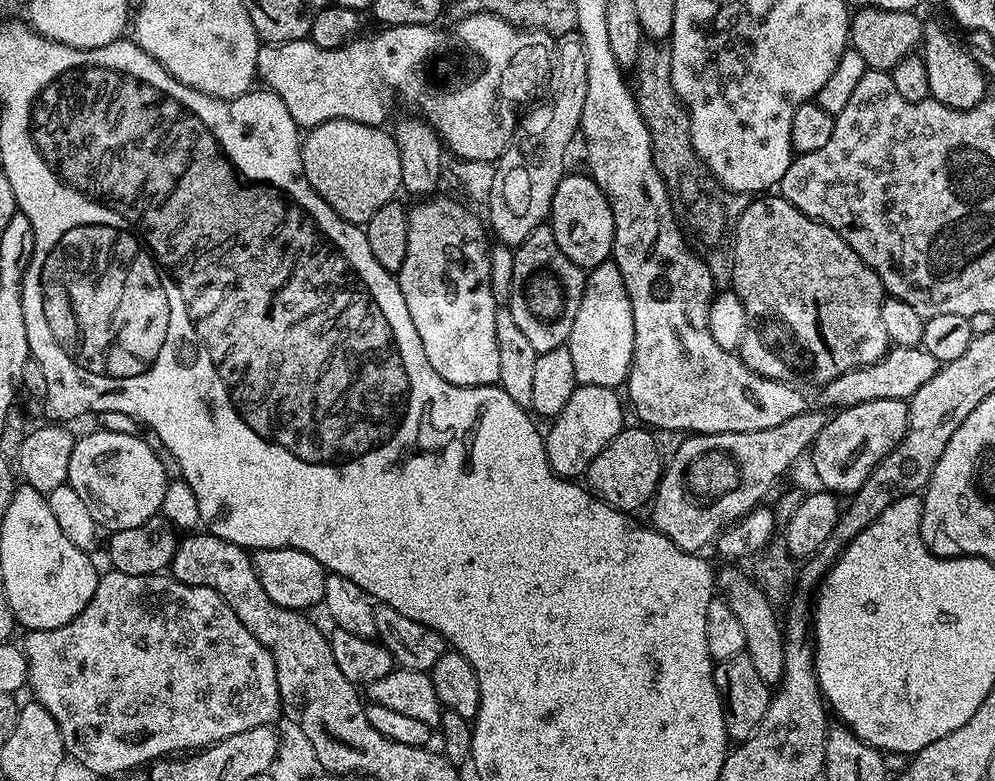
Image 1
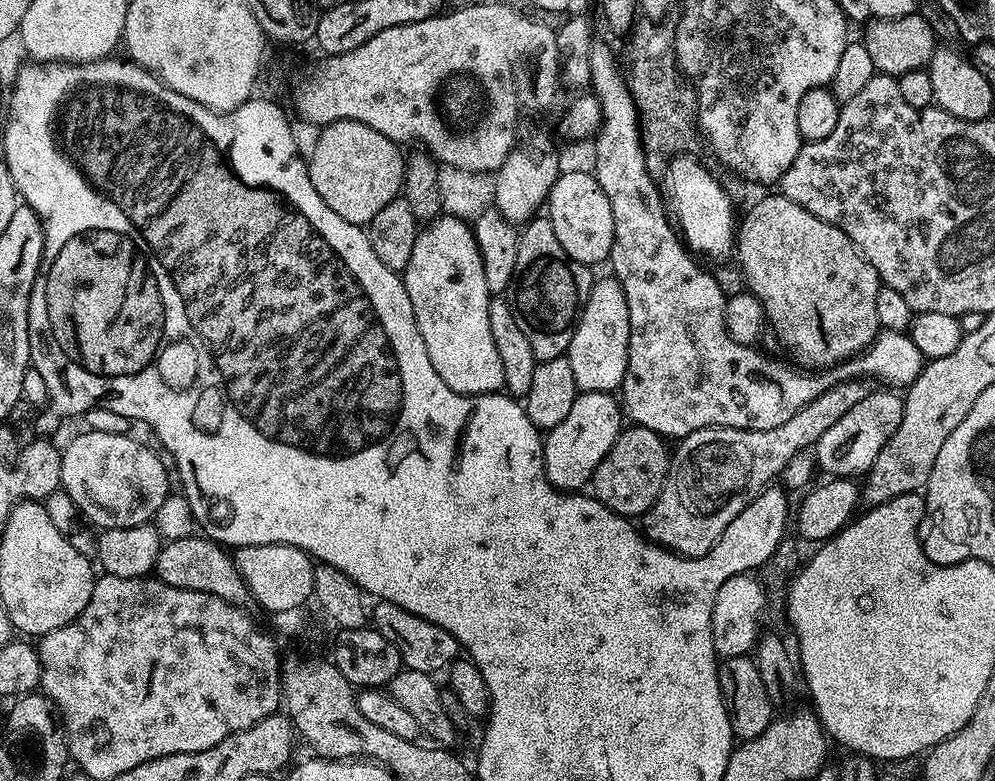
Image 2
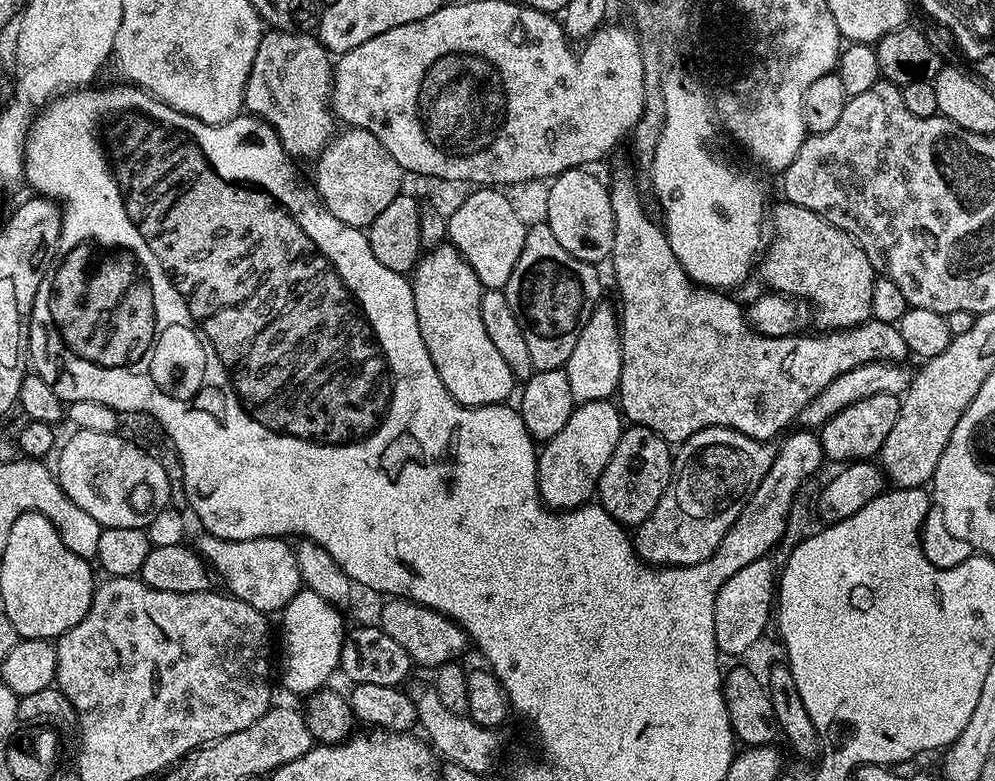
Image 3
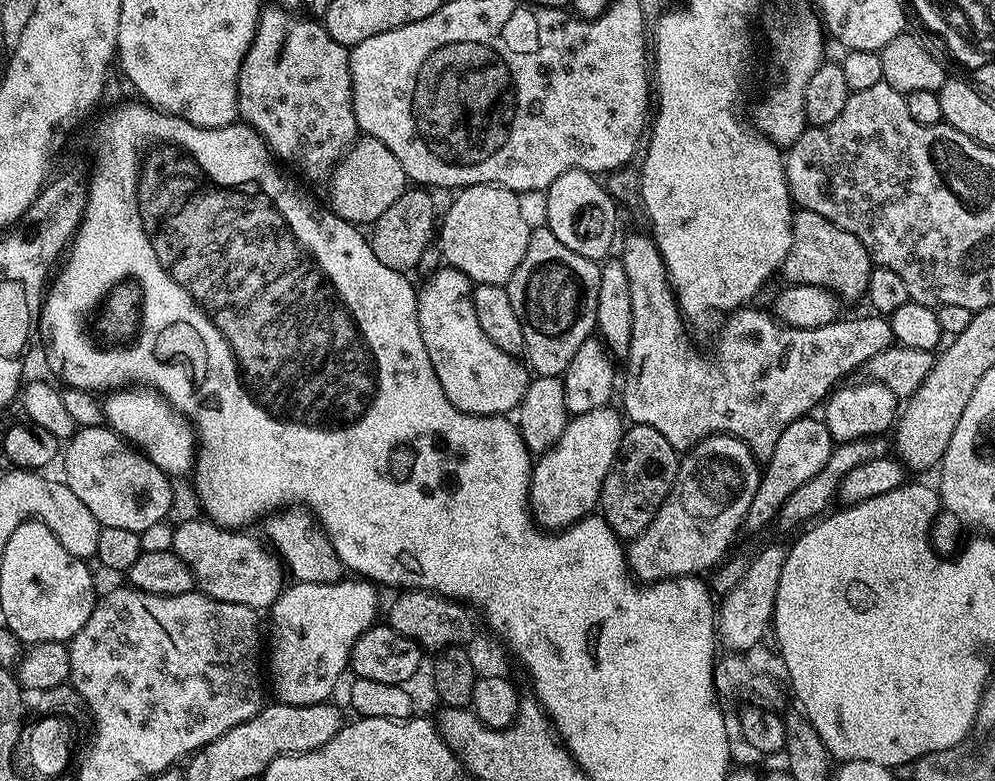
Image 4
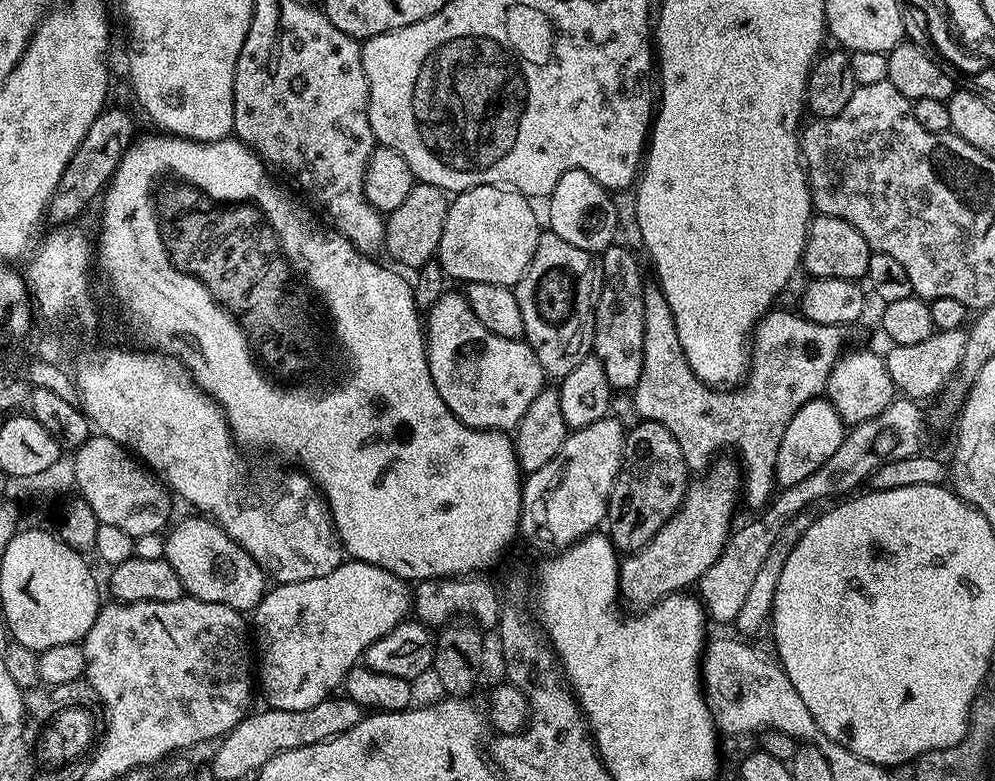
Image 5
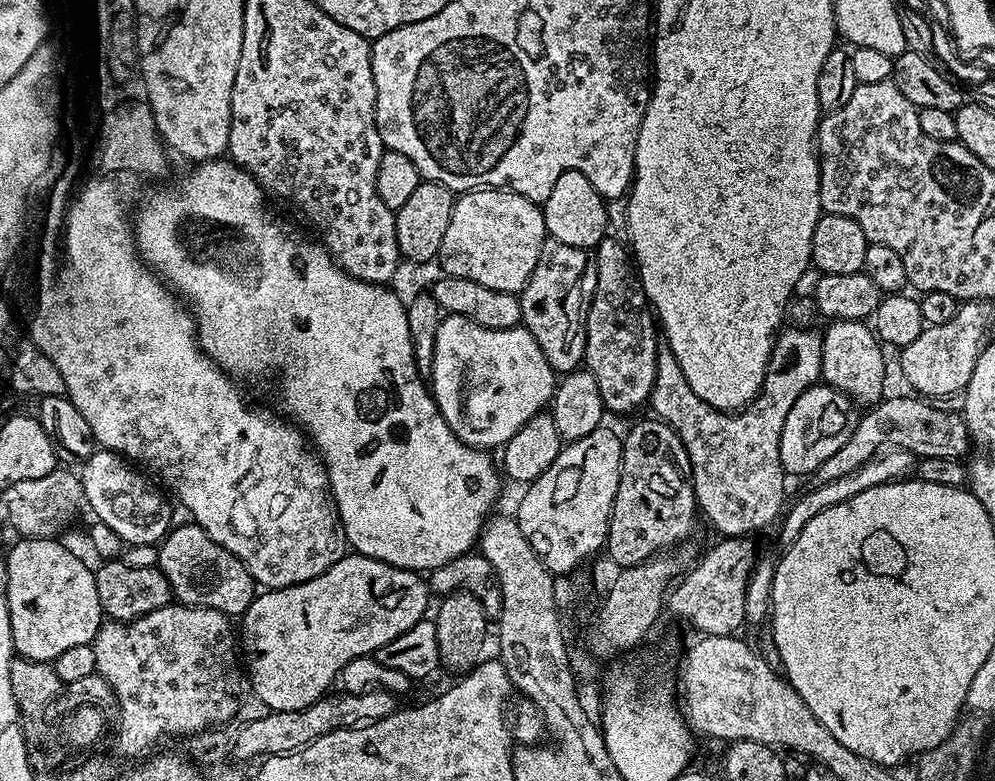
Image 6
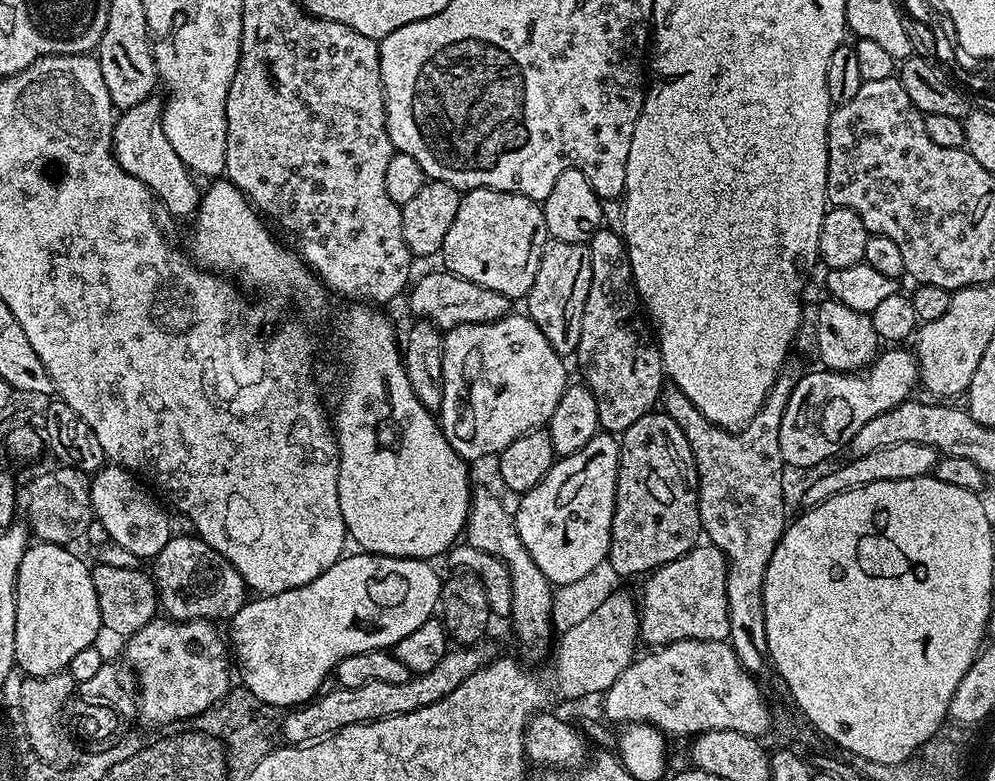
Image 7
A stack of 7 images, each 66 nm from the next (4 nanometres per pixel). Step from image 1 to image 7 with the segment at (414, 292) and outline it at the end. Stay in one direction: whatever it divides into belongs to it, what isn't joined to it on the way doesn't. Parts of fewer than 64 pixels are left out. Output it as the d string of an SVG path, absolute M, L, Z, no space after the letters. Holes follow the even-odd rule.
M509 314L503 316L501 320L495 320L489 324L463 324L457 328L449 328L444 332L444 349L442 350L442 406L438 413L438 423L444 430L445 438L450 442L450 446L458 455L466 461L475 462L483 456L495 457L506 446L510 446L510 442L514 442L514 438L518 438L522 434L526 434L535 428L544 428L547 425L550 414L554 414L554 409L558 407L558 402L562 398L562 394L568 389L570 377L568 377L568 368L565 357L559 356L554 350L554 346L550 346L550 342L546 342L546 334L542 334L542 330L538 330L538 326L530 319L527 314Z

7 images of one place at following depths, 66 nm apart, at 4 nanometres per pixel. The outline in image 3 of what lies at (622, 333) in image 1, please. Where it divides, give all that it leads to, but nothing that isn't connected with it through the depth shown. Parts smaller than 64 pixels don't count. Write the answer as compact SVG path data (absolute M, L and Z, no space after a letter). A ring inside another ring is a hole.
M607 302L597 304L596 309L590 314L590 322L582 326L582 334L578 334L578 343L574 345L574 351L563 367L566 378L570 378L570 394L573 401L585 404L617 395L622 374L620 326L617 309L613 305L611 308Z

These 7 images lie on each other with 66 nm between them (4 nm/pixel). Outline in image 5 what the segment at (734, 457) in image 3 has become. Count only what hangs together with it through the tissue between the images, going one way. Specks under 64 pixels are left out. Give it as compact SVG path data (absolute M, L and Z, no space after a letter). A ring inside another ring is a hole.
M724 458L713 459L703 475L689 483L684 501L666 526L662 526L642 550L629 552L620 560L619 599L632 607L629 609L652 608L672 592L691 589L691 584L692 587L699 585L702 574L718 562L718 554L722 554L734 528L732 515L736 512L736 503L742 500L741 465L735 459L720 459Z

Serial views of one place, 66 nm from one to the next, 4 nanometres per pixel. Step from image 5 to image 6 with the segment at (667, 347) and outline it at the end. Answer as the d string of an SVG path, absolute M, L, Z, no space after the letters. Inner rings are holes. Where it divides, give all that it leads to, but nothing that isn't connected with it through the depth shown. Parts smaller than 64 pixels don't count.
M788 328L777 335L776 344L772 348L772 357L768 363L768 369L764 375L764 381L760 387L760 393L756 395L755 400L743 410L735 412L719 412L716 408L710 407L706 402L702 402L702 398L698 398L698 394L694 394L694 390L690 390L690 382L686 382L686 374L682 374L682 370L678 366L678 362L674 358L674 354L667 350L657 351L656 354L656 377L654 378L654 386L652 387L652 395L650 397L651 415L655 419L664 421L665 424L671 426L676 431L678 438L682 442L682 446L686 446L686 454L690 458L690 466L692 467L692 489L696 495L696 506L701 517L704 516L720 531L721 537L730 536L746 536L751 537L752 532L760 532L763 528L768 528L777 523L781 519L782 513L786 508L786 499L784 500L784 480L786 481L786 473L782 462L780 461L780 443L782 442L782 426L786 426L786 418L790 414L794 402L798 402L798 398L802 398L802 394L811 388L813 384L821 379L820 371L822 370L822 344L824 342L823 335L819 331L811 332L810 329L804 328Z

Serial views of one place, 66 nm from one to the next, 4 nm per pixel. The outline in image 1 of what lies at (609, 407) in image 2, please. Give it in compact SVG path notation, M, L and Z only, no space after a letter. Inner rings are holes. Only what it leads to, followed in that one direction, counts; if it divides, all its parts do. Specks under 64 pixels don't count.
M581 384L574 394L570 394L570 402L562 406L560 413L551 421L552 429L544 436L548 461L558 476L580 478L585 475L592 459L625 427L623 407L621 393L606 386Z

